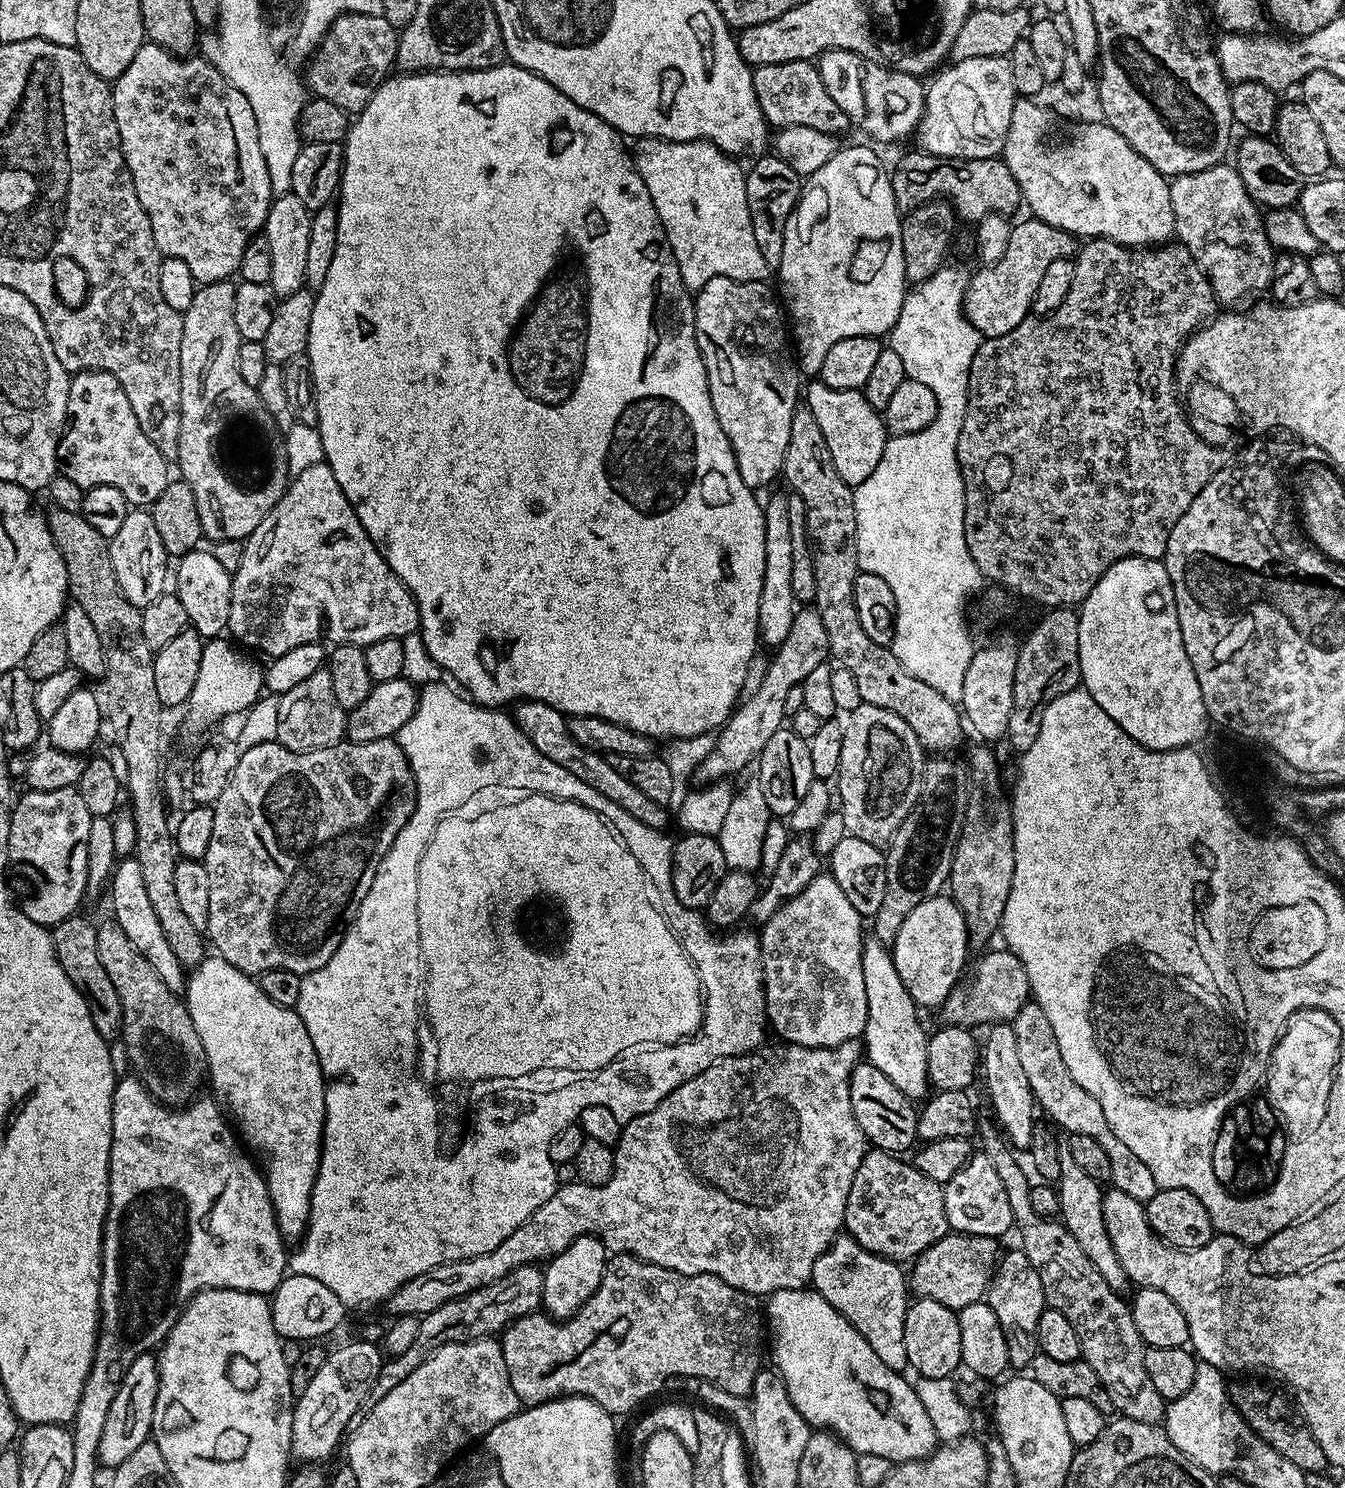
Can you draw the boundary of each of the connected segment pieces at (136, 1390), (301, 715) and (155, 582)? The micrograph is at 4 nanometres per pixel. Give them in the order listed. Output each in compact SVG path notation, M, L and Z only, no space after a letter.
M145 1354L134 1358L130 1370L126 1370L126 1378L122 1378L122 1386L118 1386L118 1394L110 1405L110 1414L106 1414L106 1427L102 1429L102 1442L98 1442L99 1463L115 1470L142 1442L150 1439L154 1422L154 1402L160 1389L160 1369L155 1355Z
M327 667L310 674L310 678L306 678L299 686L294 686L294 690L283 693L279 697L277 714L275 741L295 752L330 748L339 745L345 739L346 710L338 706L338 697L334 695L334 686L330 683Z
M130 510L118 534L110 537L108 542L110 562L114 566L114 578L118 578L118 586L122 594L136 608L143 609L154 598L165 595L170 584L170 557L166 546L162 546L162 537L154 526L154 518L148 510Z

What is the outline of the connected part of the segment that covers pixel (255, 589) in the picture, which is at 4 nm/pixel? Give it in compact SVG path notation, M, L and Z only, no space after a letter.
M326 462L306 466L306 470L295 473L289 479L288 489L284 491L282 499L274 506L274 510L270 510L270 514L266 514L266 518L262 518L258 530L254 530L254 534L250 534L244 541L242 566L238 566L238 570L231 573L231 580L232 593L230 594L230 616L226 627L227 631L229 633L232 631L231 639L237 645L248 650L257 648L258 651L265 652L265 657L268 658L286 654L298 646L329 642L328 640L332 640L333 645L359 644L363 646L370 642L378 642L382 638L408 638L411 632L413 635L420 627L420 608L416 605L412 592L396 577L394 570L390 570L390 566L384 561L382 554L366 534L362 522L358 522L358 514L354 514L354 506L350 506L346 494L342 494L342 486L338 486L338 478L334 478L334 470L330 470L330 466Z

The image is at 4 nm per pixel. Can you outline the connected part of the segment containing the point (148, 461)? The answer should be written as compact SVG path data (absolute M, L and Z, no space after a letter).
M77 372L68 382L68 418L56 451L56 462L59 475L78 482L85 490L94 486L114 486L122 490L122 494L132 506L150 506L166 490L170 479L169 461L146 438L134 410L130 406L130 398L126 398L126 390L109 372Z

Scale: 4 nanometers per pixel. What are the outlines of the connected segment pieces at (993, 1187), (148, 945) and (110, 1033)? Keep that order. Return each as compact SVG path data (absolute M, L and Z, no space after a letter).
M974 1154L966 1162L966 1166L962 1166L962 1170L958 1170L958 1174L954 1174L954 1178L943 1185L943 1189L948 1227L953 1233L1000 1238L1003 1237L1003 1232L1013 1231L1012 1211L1006 1198L1006 1189L1002 1187L990 1158Z
M124 858L113 868L110 877L110 889L112 888L112 912L111 919L122 926L126 933L126 938L134 942L134 950L150 962L150 967L166 982L166 986L171 992L183 993L186 987L186 969L182 962L178 962L174 949L170 947L170 942L166 938L165 931L162 930L161 923L158 922L157 915L154 914L154 906L146 895L146 881L142 879L142 866L134 858Z
M77 914L55 925L51 934L58 962L62 970L66 970L66 978L70 978L76 989L84 993L98 1034L102 1034L104 1040L115 1041L124 1031L122 1002L118 998L118 990L114 990L114 982L110 982L110 974L106 974L98 958L96 924L88 921L84 914Z

